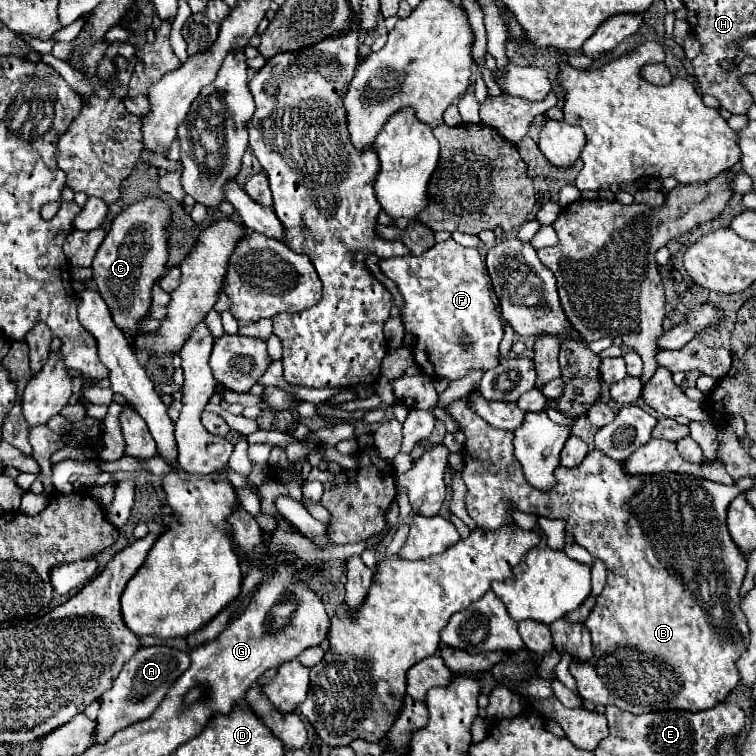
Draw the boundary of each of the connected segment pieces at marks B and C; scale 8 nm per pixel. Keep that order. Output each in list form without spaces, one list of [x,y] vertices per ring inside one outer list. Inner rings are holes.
[[[455,400],[447,412],[459,422],[461,430],[465,432],[465,446],[463,446],[463,480],[467,484],[467,496],[465,496],[465,504],[467,504],[467,512],[469,516],[475,520],[475,524],[483,530],[497,530],[505,524],[511,524],[513,518],[509,514],[509,506],[513,504],[515,508],[529,512],[529,514],[537,514],[537,516],[549,516],[549,518],[563,518],[567,522],[567,530],[575,536],[575,542],[579,546],[583,546],[587,552],[591,552],[593,558],[603,560],[607,566],[607,584],[601,592],[601,596],[597,598],[597,604],[591,612],[591,616],[585,620],[587,628],[591,630],[591,642],[593,642],[593,656],[591,660],[571,660],[569,664],[569,672],[575,678],[577,690],[581,694],[581,698],[593,702],[593,704],[615,704],[621,710],[627,710],[631,714],[647,714],[647,712],[655,712],[655,710],[665,710],[665,708],[681,708],[681,710],[705,710],[705,708],[713,708],[715,704],[719,704],[737,684],[739,684],[739,674],[735,668],[735,660],[747,650],[749,644],[749,628],[747,628],[747,618],[739,608],[739,598],[741,598],[741,582],[745,578],[745,570],[747,570],[747,562],[741,556],[739,548],[733,544],[729,532],[727,532],[727,508],[731,504],[731,500],[735,496],[739,496],[741,492],[733,486],[723,486],[723,484],[715,484],[703,478],[695,478],[689,474],[641,474],[641,476],[631,476],[625,472],[625,464],[623,462],[615,462],[609,456],[603,456],[603,452],[599,450],[591,450],[585,460],[577,466],[577,468],[563,468],[559,466],[555,470],[557,476],[557,486],[549,492],[539,492],[535,490],[523,476],[519,462],[513,456],[513,432],[507,430],[499,430],[493,428],[491,424],[487,424],[481,416],[477,416],[475,412],[471,412],[471,408],[467,406],[467,400]],[[665,672],[673,672],[679,678],[681,686],[665,686]]]
[[[143,198],[123,210],[111,224],[103,244],[99,246],[93,268],[93,280],[99,294],[109,306],[113,322],[131,338],[139,334],[139,324],[149,316],[151,288],[163,276],[169,258],[171,208],[163,198]]]

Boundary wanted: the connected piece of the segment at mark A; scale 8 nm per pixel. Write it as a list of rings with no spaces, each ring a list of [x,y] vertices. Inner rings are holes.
[[[149,646],[149,648],[137,650],[135,656],[131,656],[131,660],[123,666],[119,676],[115,678],[113,688],[101,696],[95,742],[103,744],[117,730],[149,718],[155,712],[155,708],[159,706],[159,702],[165,698],[165,694],[169,692],[171,682],[175,682],[175,678],[179,678],[187,668],[189,668],[189,654],[181,652],[177,648]]]

